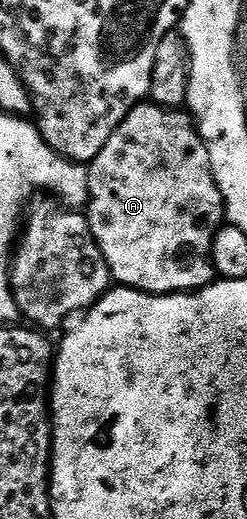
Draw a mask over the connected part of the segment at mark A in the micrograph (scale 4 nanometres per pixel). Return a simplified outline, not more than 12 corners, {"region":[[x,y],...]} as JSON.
{"region":[[136,106],[88,163],[116,285],[214,281],[226,221],[192,114]]}

